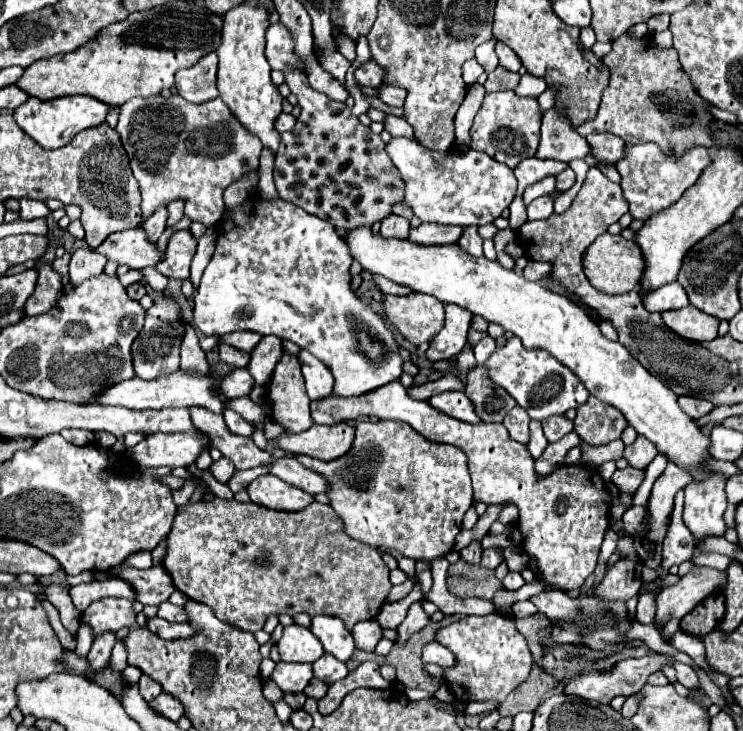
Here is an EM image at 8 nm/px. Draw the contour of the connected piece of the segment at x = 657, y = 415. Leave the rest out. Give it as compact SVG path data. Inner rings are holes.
M359 227L359 231L351 231L351 235L347 235L347 245L351 249L353 259L357 259L363 265L363 269L383 275L399 285L407 285L413 291L433 295L441 303L453 303L453 305L459 305L461 309L471 311L473 315L481 315L487 321L495 321L505 331L511 331L513 335L517 335L525 347L547 349L555 359L559 359L565 367L569 367L585 383L585 387L589 389L591 395L595 395L603 403L619 409L625 415L627 423L639 435L643 435L651 443L655 443L657 451L661 455L665 455L667 461L689 471L693 481L703 481L707 475L715 473L715 471L707 469L707 463L711 461L711 455L709 455L711 441L707 435L703 435L703 431L699 429L695 419L691 419L687 413L683 413L683 409L677 403L677 395L669 387L665 387L659 379L655 379L649 371L645 371L643 365L637 359L633 359L619 341L609 341L607 337L603 337L603 333L599 331L599 325L583 309L573 305L567 297L547 291L541 283L527 281L521 273L509 271L509 269L501 267L497 261L489 261L485 257L471 257L457 243L447 245L447 247L415 247L415 245L407 243L407 239L403 239L403 241L401 239L383 239L379 233L373 235L371 227L367 227L367 229Z

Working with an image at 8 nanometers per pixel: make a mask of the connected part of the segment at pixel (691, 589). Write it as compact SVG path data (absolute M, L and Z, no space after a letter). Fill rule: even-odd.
M691 567L685 577L659 593L655 621L659 623L659 627L663 627L669 617L683 619L705 597L725 591L725 585L727 571L719 571L713 567Z

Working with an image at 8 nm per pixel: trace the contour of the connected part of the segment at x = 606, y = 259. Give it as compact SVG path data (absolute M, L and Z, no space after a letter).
M611 233L599 235L593 241L593 245L587 249L583 259L585 259L585 275L591 281L591 285L595 285L601 291L607 291L609 295L633 291L639 285L645 269L641 247L635 241L627 241L621 235L611 235Z

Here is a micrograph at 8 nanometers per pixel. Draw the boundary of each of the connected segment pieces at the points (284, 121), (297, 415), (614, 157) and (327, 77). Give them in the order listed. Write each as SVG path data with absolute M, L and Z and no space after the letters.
M283 113L283 115L279 115L279 119L275 119L275 129L277 129L279 133L291 131L293 125L295 125L295 117L289 115L289 113Z
M283 353L279 367L271 375L267 399L273 403L273 419L291 433L301 433L315 425L309 415L309 397L295 355Z
M587 135L585 139L591 147L591 155L597 165L615 165L619 159L625 157L625 143L617 135Z
M315 63L315 67L311 67L311 71L307 71L307 79L313 89L325 93L333 101L345 101L349 97L345 87L331 73L327 73L319 63Z

